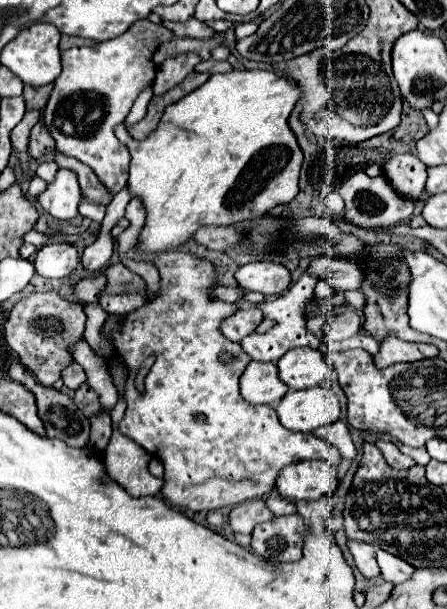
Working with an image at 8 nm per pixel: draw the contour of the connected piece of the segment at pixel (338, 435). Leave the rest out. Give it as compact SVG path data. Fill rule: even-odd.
M334 421L332 425L326 425L326 427L316 429L314 435L318 435L318 437L322 437L324 441L332 443L332 445L340 451L340 455L342 455L340 477L342 477L342 475L346 473L344 469L348 469L350 463L352 463L354 457L356 457L356 447L354 447L354 443L352 443L352 437L350 437L350 429L348 429L348 425L342 423L342 421Z

